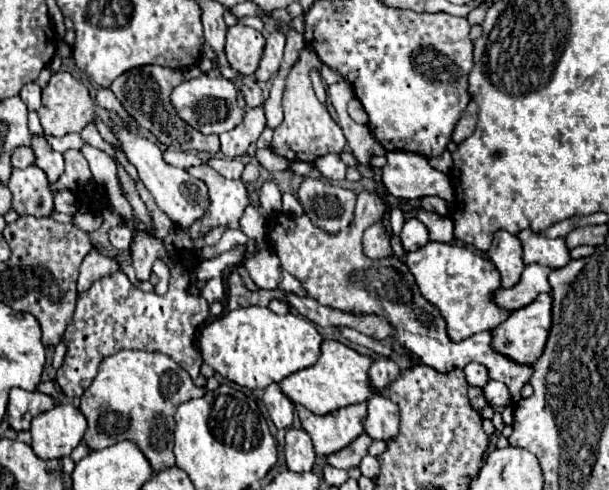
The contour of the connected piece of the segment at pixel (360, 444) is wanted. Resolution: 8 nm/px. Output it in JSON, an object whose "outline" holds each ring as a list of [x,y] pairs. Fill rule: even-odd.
{"outline":[[[361,434],[353,444],[349,444],[347,448],[343,448],[341,452],[333,454],[327,458],[327,462],[335,468],[343,468],[343,470],[351,470],[357,468],[363,460],[363,456],[367,456],[367,450],[371,446],[373,438],[369,438],[369,434]]]}

